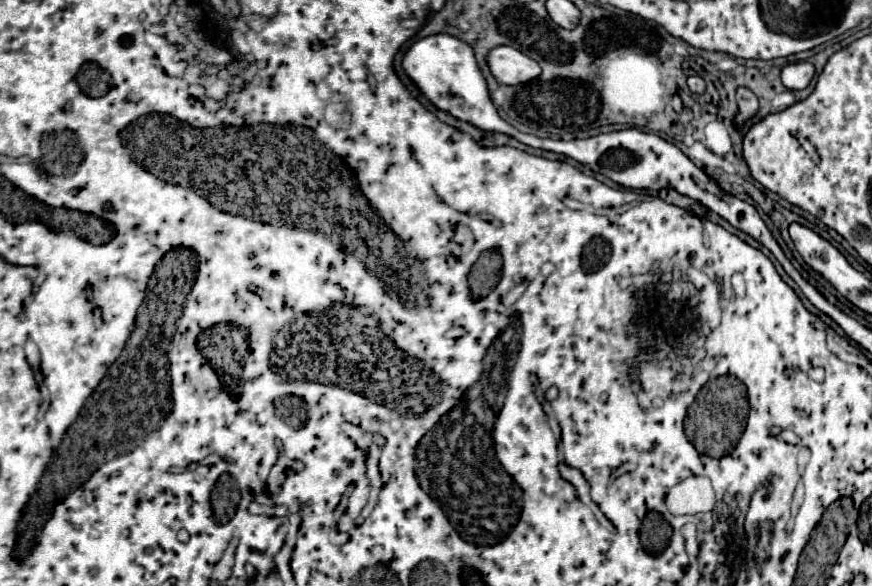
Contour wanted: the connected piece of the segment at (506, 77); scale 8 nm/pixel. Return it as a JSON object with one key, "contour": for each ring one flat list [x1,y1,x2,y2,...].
{"contour":[[495,47,487,55,493,77,503,85,521,85,539,77,541,67,513,47]]}

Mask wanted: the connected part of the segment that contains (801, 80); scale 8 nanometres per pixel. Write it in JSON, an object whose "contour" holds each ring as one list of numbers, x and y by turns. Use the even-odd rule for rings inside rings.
{"contour":[[803,61,803,63,793,63,793,65,787,65,783,71,781,71,781,81,787,89,805,89,811,79,815,75,815,67,813,63,809,61]]}

